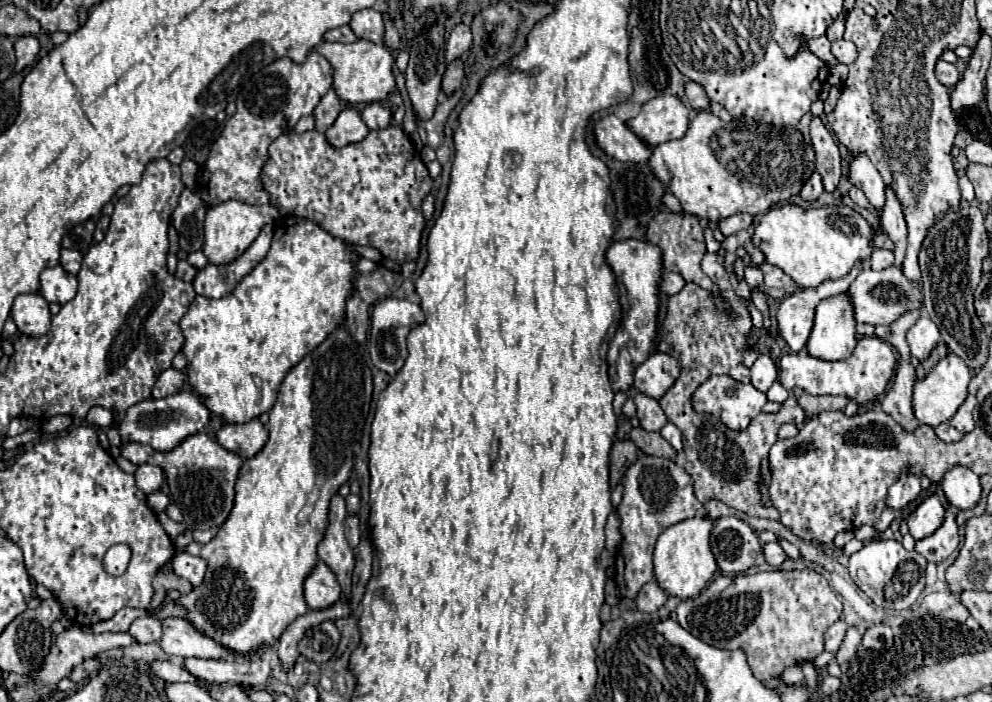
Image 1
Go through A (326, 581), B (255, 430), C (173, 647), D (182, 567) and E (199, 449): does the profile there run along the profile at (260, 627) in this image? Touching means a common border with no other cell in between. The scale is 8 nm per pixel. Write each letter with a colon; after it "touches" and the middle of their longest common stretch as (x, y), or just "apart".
A: touches (303, 587)
B: touches (262, 446)
C: touches (208, 637)
D: touches (201, 558)
E: touches (234, 495)

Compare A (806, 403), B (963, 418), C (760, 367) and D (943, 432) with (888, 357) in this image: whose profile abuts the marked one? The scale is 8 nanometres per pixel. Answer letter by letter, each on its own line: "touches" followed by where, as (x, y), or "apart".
A: touches (819, 394)
B: apart
C: touches (778, 371)
D: apart

